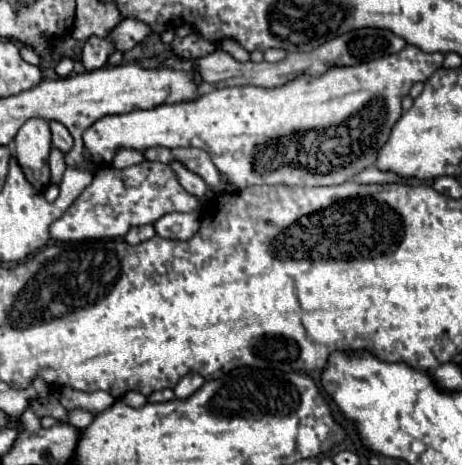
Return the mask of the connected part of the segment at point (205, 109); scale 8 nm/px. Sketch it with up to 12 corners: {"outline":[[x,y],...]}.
{"outline":[[415,46],[279,88],[101,118],[121,148],[193,146],[239,190],[331,186],[375,164]]}

